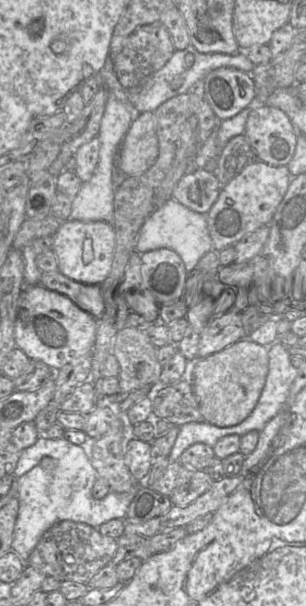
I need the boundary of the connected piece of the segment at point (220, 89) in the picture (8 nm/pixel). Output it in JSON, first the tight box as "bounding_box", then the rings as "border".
{"bounding_box":[203,68,255,120],"border":[[[217,68],[204,78],[203,84],[203,96],[220,120],[234,117],[255,100],[251,74],[236,68]]]}

